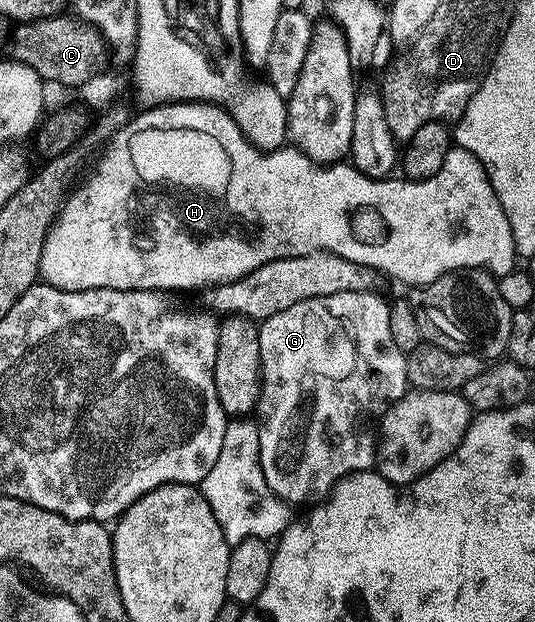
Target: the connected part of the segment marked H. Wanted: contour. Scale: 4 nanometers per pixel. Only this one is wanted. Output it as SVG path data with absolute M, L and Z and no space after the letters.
M218 103L156 105L142 111L146 113L139 112L115 134L97 158L98 170L67 196L61 213L51 226L43 245L41 280L47 285L54 285L57 289L66 289L69 293L79 293L85 289L198 289L209 281L229 283L238 280L239 277L247 277L249 273L262 265L267 265L269 261L279 261L285 257L303 257L309 253L335 253L352 263L366 265L379 274L387 273L406 285L418 285L417 287L424 287L440 279L440 275L451 273L454 269L485 269L498 275L515 272L516 254L512 227L508 227L508 215L504 215L504 207L500 207L500 199L496 199L496 191L486 178L485 167L480 163L480 159L476 159L476 155L472 155L472 151L451 147L444 159L444 167L440 167L436 175L426 177L422 181L375 179L364 175L350 163L320 165L317 161L311 161L297 147L260 150L242 136L235 118L222 109L225 108Z

